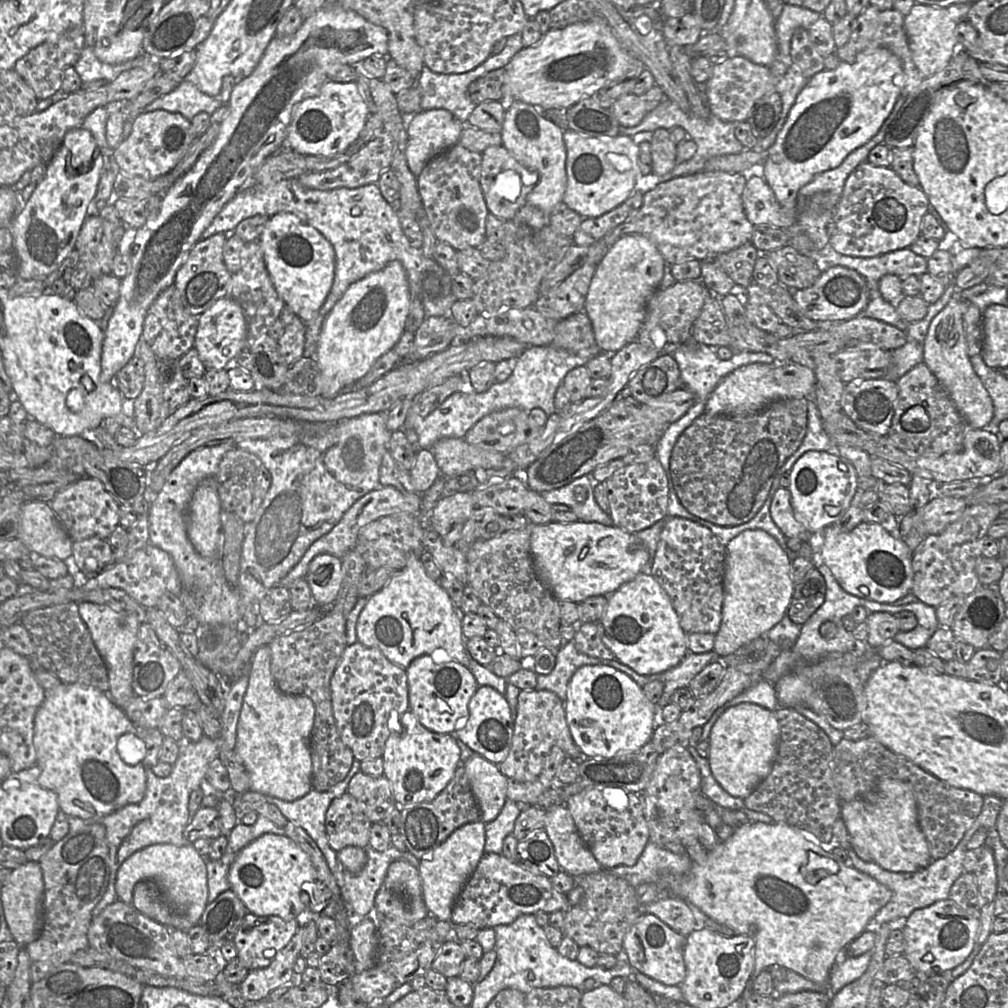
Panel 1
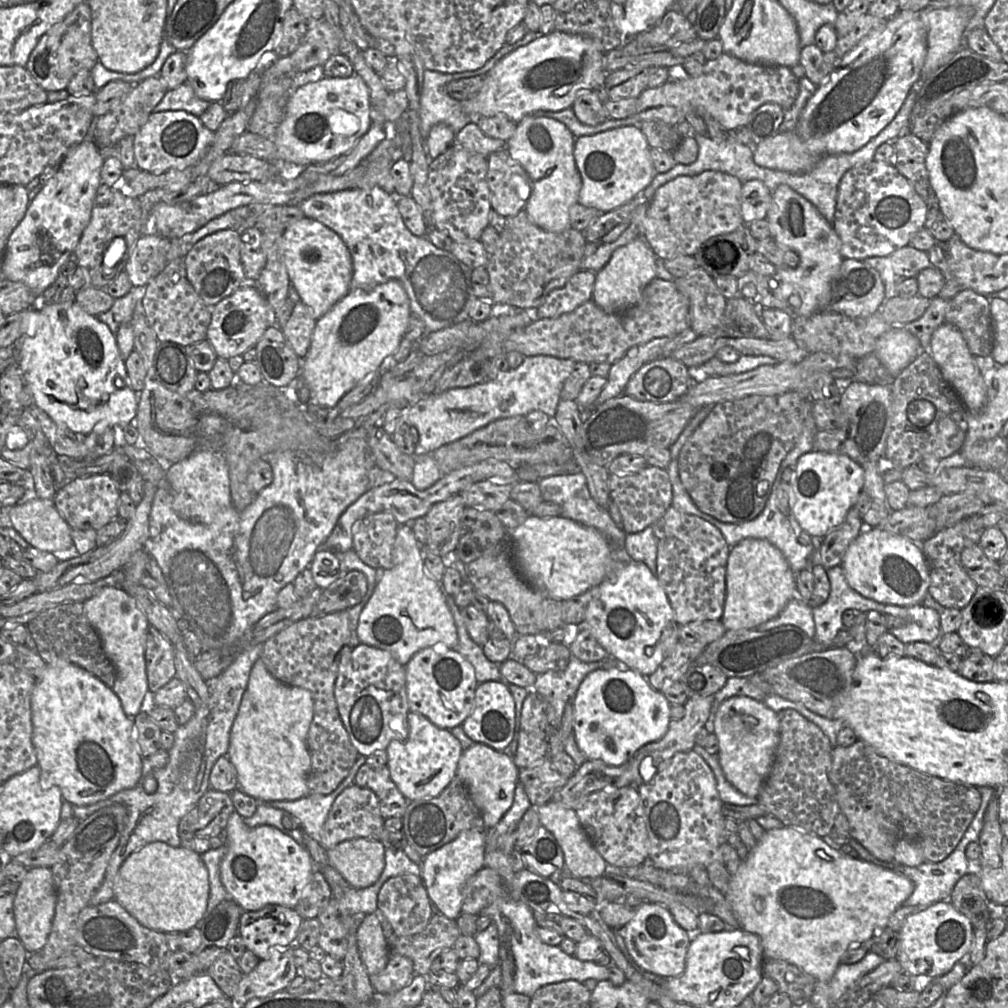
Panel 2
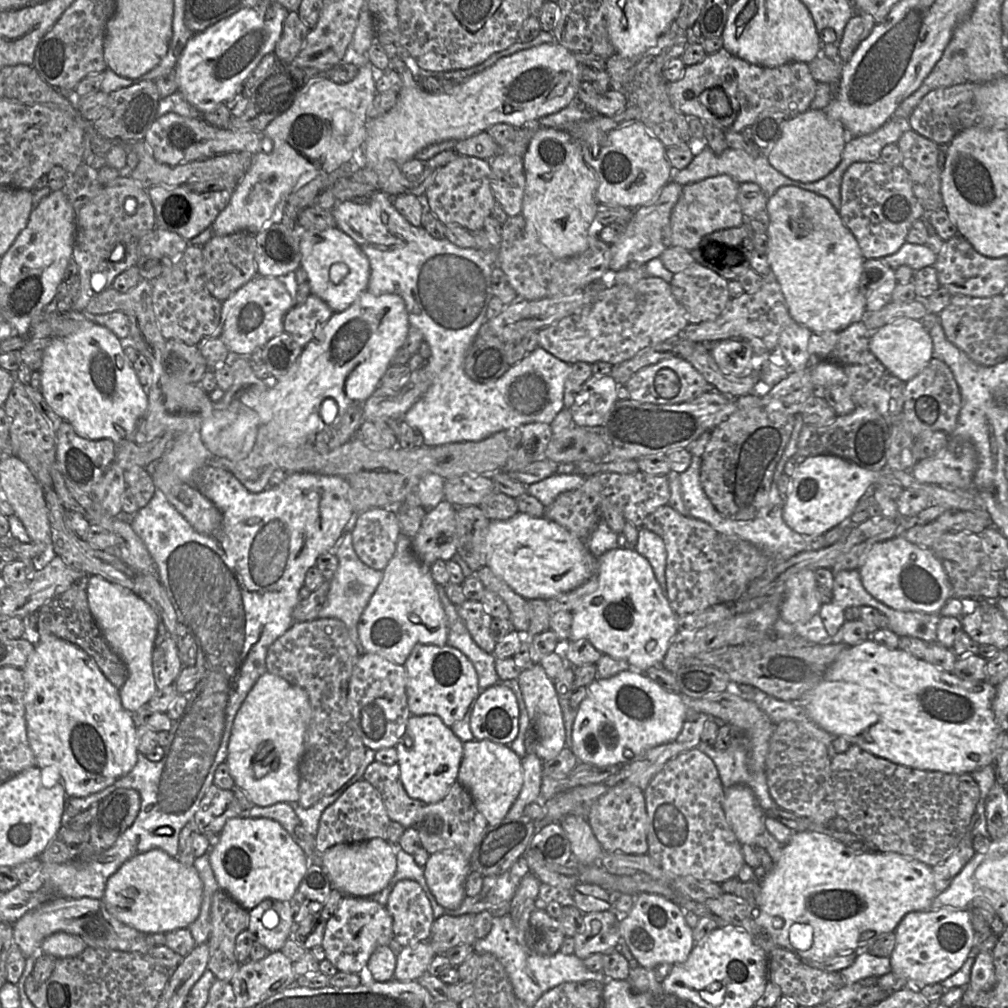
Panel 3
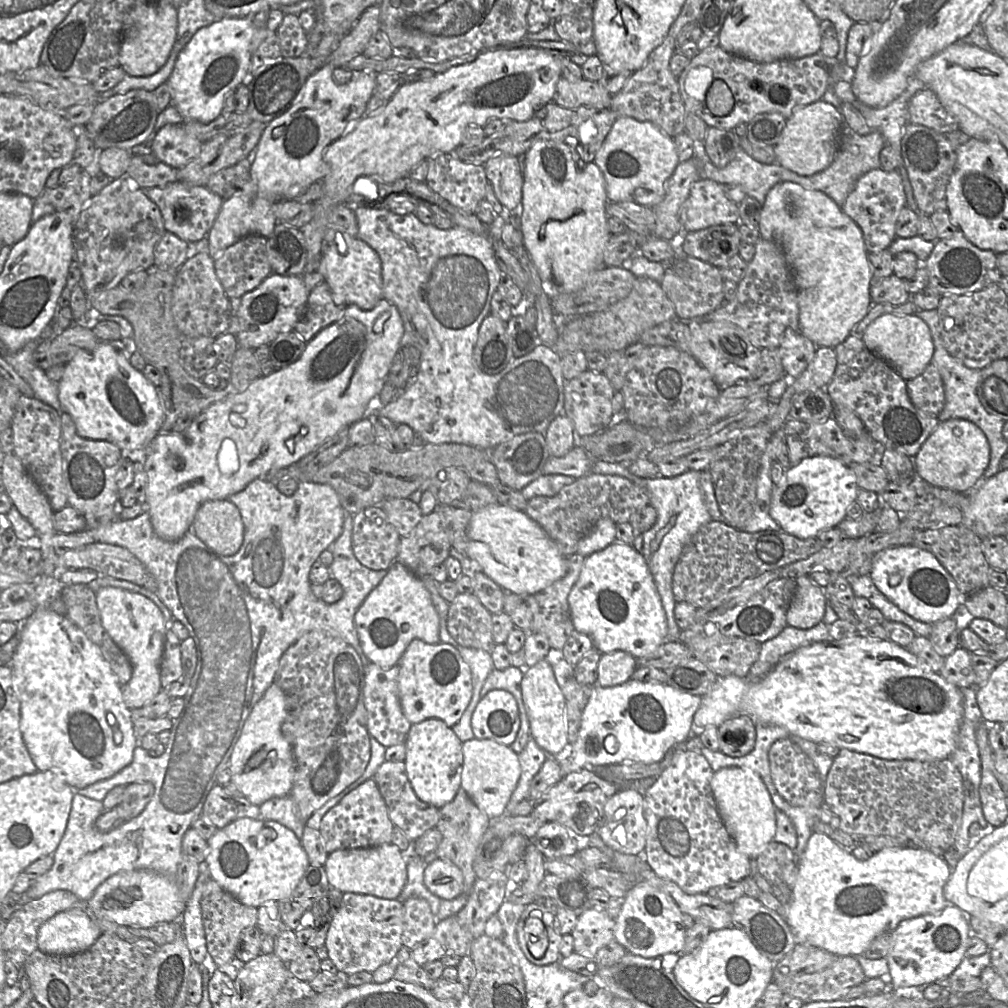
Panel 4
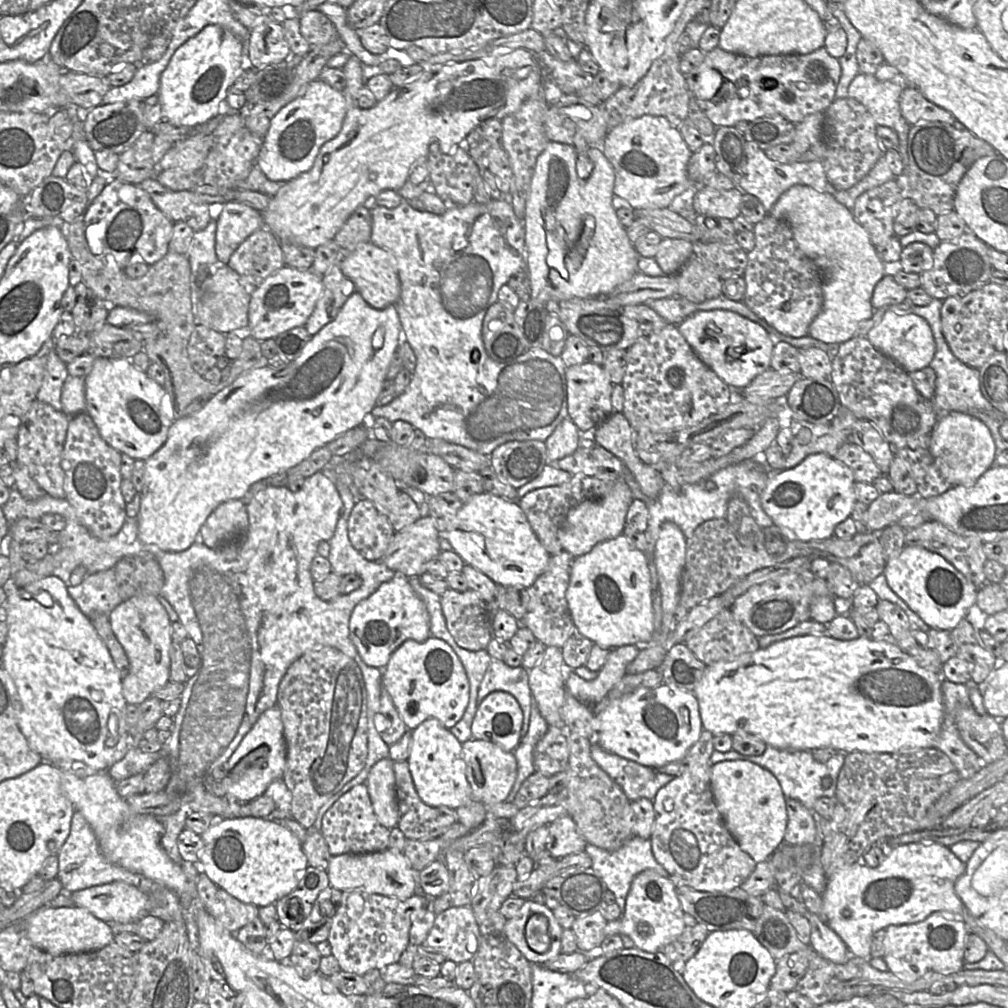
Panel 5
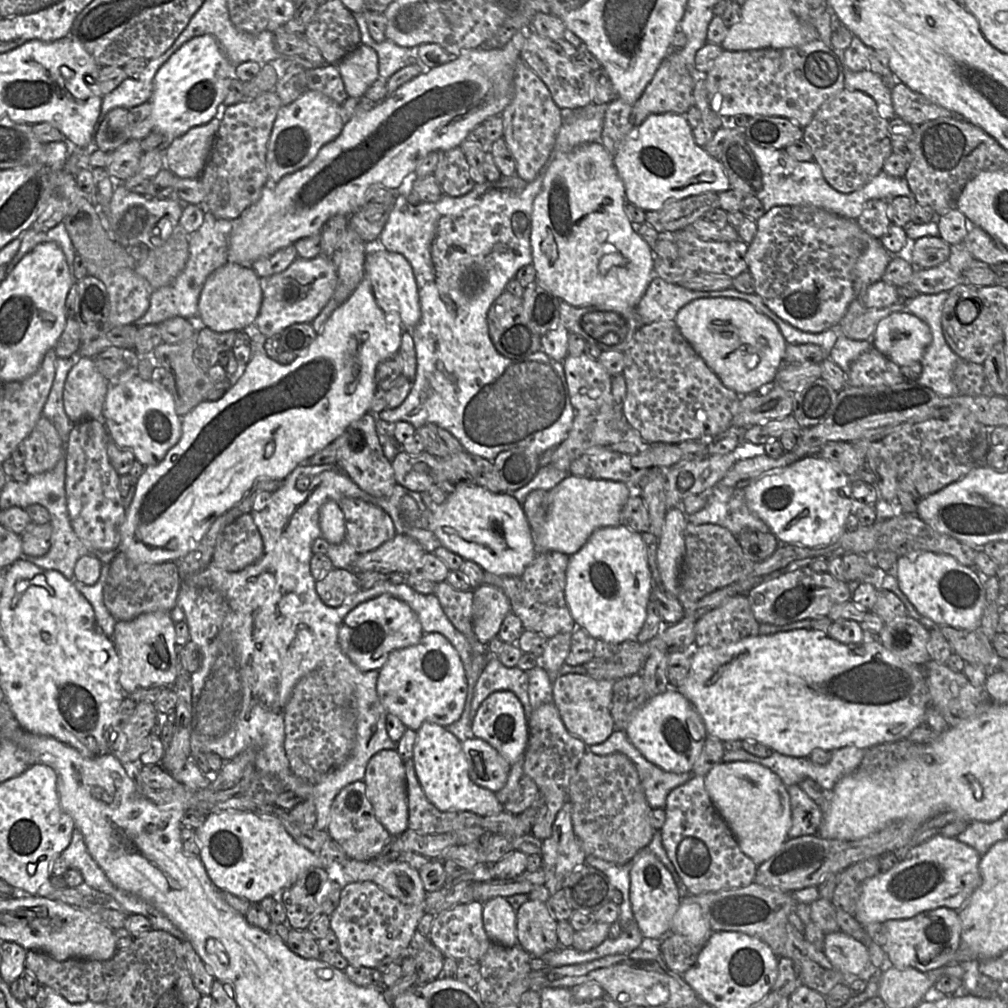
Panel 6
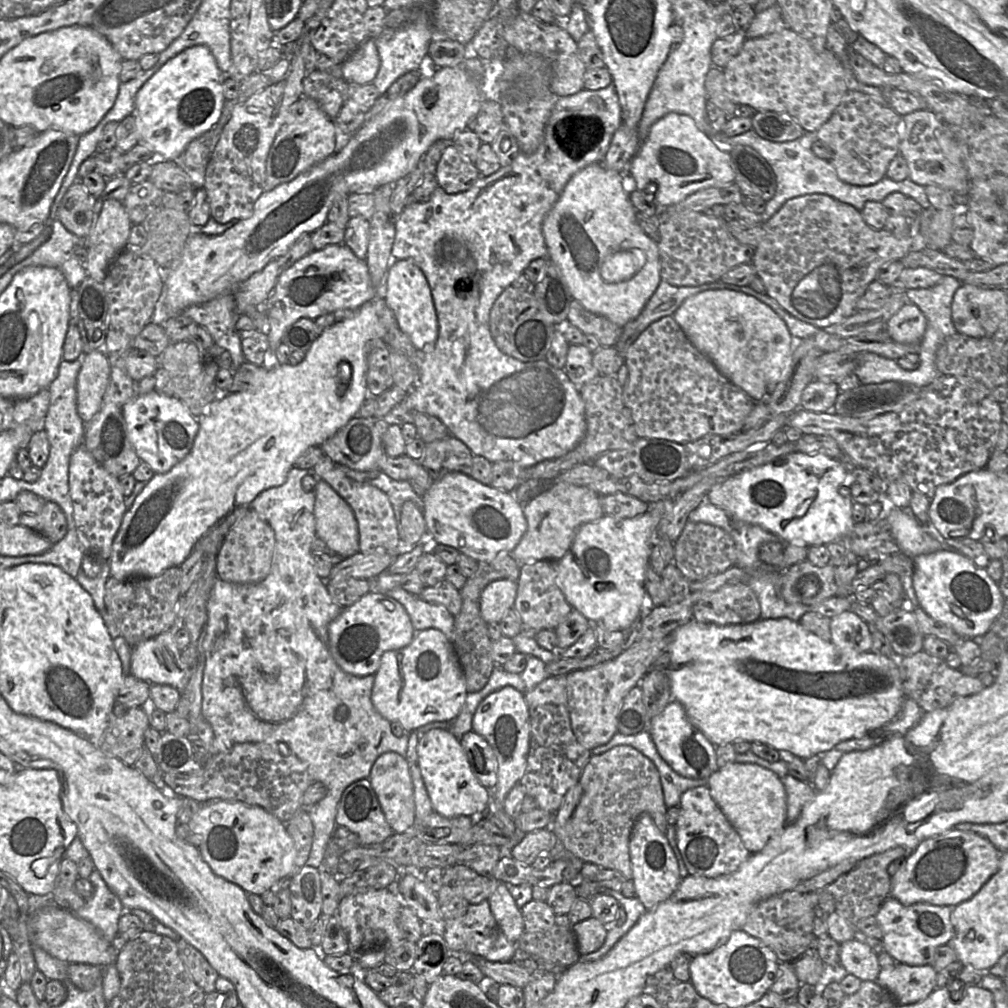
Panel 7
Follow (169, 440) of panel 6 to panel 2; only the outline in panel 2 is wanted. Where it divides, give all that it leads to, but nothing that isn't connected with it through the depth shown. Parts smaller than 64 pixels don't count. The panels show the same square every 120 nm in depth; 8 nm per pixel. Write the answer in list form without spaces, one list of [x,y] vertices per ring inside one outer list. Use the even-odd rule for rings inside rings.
[[[76,302],[73,303],[46,303],[35,305],[34,310],[28,311],[29,324],[25,333],[14,344],[18,350],[18,369],[20,370],[24,384],[28,385],[34,396],[34,404],[43,410],[52,420],[58,423],[63,423],[70,431],[75,434],[88,435],[90,433],[102,432],[107,428],[114,428],[115,432],[119,434],[120,426],[130,424],[131,420],[136,416],[139,393],[136,393],[130,388],[130,381],[127,375],[125,361],[121,358],[115,335],[111,332],[109,327],[98,321],[94,316],[86,313]],[[116,378],[121,378],[126,386],[118,388],[115,385]]]

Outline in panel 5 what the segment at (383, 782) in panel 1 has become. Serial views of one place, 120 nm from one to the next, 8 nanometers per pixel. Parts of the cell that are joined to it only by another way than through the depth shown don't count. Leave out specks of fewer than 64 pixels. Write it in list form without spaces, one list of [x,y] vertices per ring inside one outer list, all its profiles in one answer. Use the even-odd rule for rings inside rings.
[[[407,761],[394,762],[393,771],[399,810],[397,828],[406,839],[438,838],[458,822],[455,809],[429,806],[420,799],[414,787]]]

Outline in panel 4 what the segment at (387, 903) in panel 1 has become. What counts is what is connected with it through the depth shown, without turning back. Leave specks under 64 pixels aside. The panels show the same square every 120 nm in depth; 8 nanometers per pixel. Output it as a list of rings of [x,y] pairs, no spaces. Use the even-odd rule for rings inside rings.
[[[411,897],[403,903],[403,906],[402,945],[411,950],[432,934],[437,920],[428,902],[422,898]]]

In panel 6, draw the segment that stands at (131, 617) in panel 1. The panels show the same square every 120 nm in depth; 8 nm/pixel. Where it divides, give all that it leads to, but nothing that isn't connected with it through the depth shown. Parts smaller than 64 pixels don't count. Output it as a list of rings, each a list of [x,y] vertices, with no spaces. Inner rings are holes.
[[[149,612],[130,621],[117,621],[113,642],[120,660],[119,682],[125,694],[139,688],[173,687],[178,677],[179,648],[175,643],[175,623],[169,613]]]

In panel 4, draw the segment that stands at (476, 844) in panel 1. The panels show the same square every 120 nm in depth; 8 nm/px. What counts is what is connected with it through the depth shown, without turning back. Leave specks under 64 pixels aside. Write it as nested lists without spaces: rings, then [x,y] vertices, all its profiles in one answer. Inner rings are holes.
[[[438,857],[426,865],[424,884],[437,897],[451,900],[463,893],[464,878],[455,864]]]

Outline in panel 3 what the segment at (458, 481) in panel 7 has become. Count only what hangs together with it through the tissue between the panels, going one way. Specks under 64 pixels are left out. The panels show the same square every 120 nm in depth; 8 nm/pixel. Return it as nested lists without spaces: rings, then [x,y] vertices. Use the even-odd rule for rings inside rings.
[[[519,512],[508,520],[491,520],[486,547],[487,566],[526,600],[552,599],[597,575],[597,559],[585,540],[545,517]]]

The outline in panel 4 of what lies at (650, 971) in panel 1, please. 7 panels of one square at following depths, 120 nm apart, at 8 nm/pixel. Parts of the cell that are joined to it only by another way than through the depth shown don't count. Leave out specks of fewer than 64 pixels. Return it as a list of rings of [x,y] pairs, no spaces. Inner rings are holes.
[[[646,881],[638,882],[629,891],[614,927],[614,939],[624,946],[626,952],[644,958],[661,957],[666,953],[681,954],[685,934],[682,912],[673,898]]]

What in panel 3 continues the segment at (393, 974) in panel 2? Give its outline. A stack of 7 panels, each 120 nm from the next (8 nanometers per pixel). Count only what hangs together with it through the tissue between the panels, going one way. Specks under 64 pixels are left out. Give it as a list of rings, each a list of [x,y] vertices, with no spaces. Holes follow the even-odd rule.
[[[428,941],[403,947],[396,956],[394,979],[398,981],[416,981],[427,973],[427,969],[436,953]]]

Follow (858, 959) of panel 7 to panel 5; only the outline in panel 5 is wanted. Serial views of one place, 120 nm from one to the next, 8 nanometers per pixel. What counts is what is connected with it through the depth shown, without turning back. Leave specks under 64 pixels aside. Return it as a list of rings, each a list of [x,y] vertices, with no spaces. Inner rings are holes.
[[[807,912],[807,920],[811,926],[810,946],[823,958],[843,964],[851,956],[841,938],[826,924],[824,919]]]

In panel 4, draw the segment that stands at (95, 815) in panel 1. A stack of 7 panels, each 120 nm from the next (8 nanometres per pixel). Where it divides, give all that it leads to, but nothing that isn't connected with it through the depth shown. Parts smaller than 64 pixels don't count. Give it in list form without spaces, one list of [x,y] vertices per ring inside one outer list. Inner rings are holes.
[[[53,574],[41,575],[33,583],[36,584],[38,606],[20,625],[20,643],[10,662],[15,692],[21,706],[20,728],[38,770],[52,770],[73,789],[82,789],[110,778],[127,767],[133,760],[138,739],[118,677],[104,659],[100,648],[66,616],[50,609],[50,602],[61,596],[65,584],[54,578]]]

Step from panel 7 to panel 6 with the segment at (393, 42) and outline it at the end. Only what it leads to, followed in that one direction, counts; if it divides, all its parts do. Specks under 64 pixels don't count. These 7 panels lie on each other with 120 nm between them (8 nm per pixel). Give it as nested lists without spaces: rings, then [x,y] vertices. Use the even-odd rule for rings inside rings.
[[[364,12],[353,13],[361,34],[361,44],[373,48],[378,56],[378,79],[387,80],[401,68],[416,64],[418,59],[417,47],[407,48],[399,46],[390,40],[376,42],[370,35],[364,18]]]

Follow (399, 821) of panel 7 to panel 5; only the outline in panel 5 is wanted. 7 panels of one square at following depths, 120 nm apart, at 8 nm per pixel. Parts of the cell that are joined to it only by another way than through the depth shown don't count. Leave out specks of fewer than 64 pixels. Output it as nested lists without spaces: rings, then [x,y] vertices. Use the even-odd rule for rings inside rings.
[[[389,757],[379,760],[366,780],[374,813],[379,823],[388,829],[397,827],[399,820],[393,764]]]

